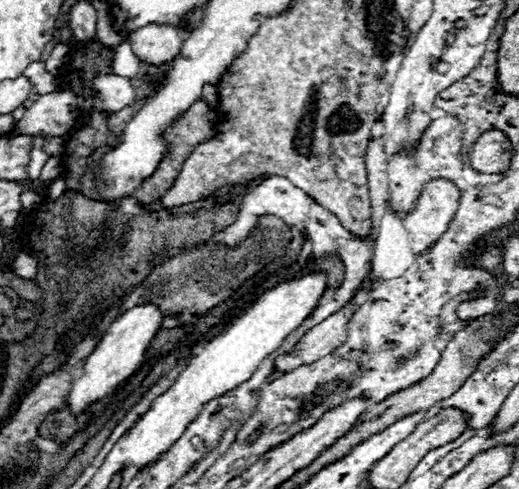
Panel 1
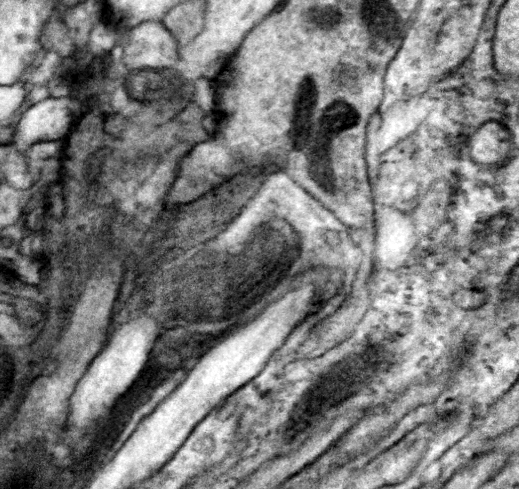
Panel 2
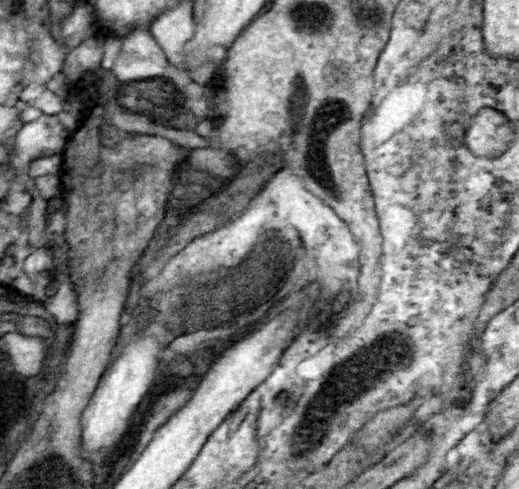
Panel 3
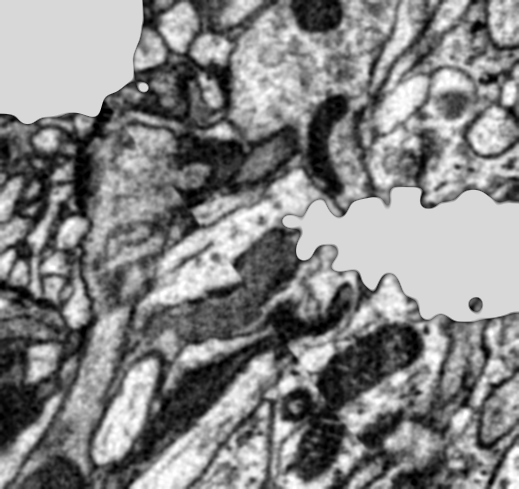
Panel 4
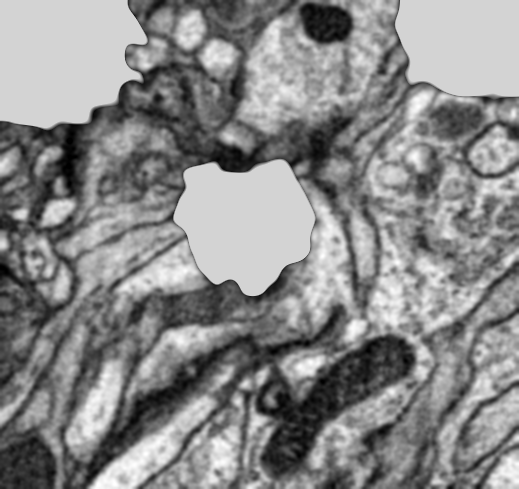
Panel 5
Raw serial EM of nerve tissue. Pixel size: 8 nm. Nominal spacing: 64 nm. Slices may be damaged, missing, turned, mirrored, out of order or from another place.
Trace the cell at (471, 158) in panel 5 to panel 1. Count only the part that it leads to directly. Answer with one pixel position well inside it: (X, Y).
(492, 153)

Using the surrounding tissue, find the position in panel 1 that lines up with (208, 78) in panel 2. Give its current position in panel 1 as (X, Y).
(213, 79)

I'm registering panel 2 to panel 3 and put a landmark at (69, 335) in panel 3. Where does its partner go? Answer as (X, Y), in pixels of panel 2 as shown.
(60, 320)

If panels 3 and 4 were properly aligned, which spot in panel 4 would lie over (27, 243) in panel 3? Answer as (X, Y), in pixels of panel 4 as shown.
(41, 247)

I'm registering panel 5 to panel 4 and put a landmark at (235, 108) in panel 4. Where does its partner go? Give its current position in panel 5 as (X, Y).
(238, 113)

